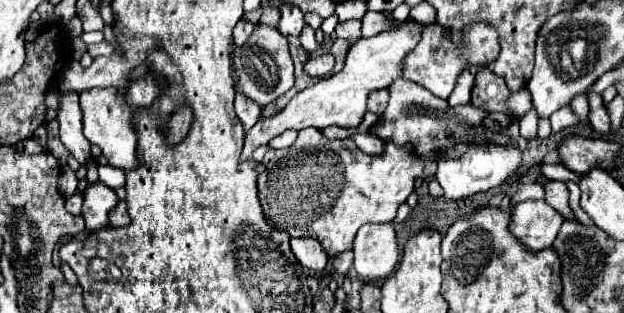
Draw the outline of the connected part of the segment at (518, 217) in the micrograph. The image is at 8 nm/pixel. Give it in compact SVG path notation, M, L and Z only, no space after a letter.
M529 199L513 207L509 231L531 251L541 251L553 245L561 223L563 217L551 205L543 199Z

